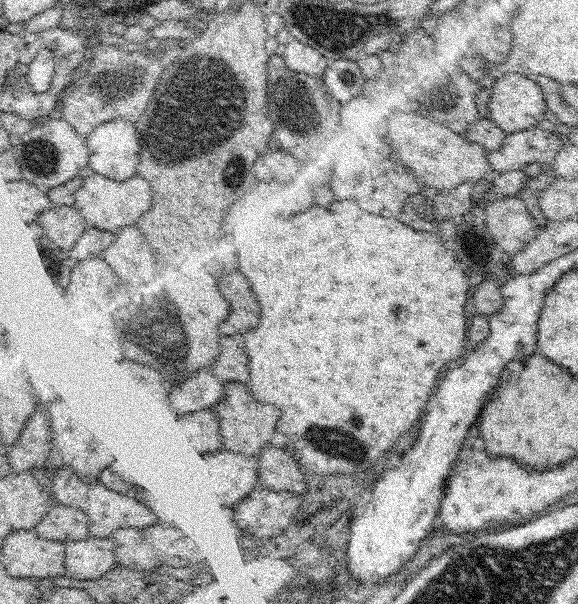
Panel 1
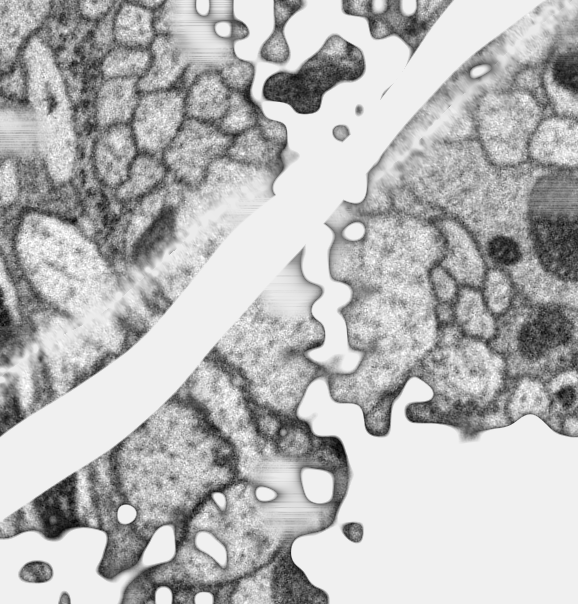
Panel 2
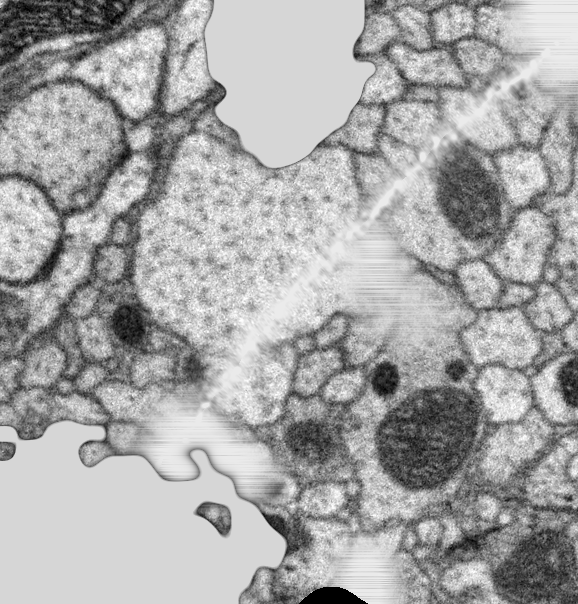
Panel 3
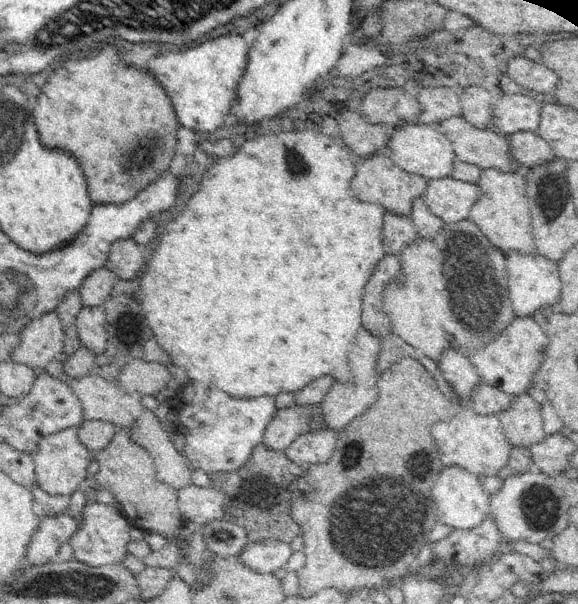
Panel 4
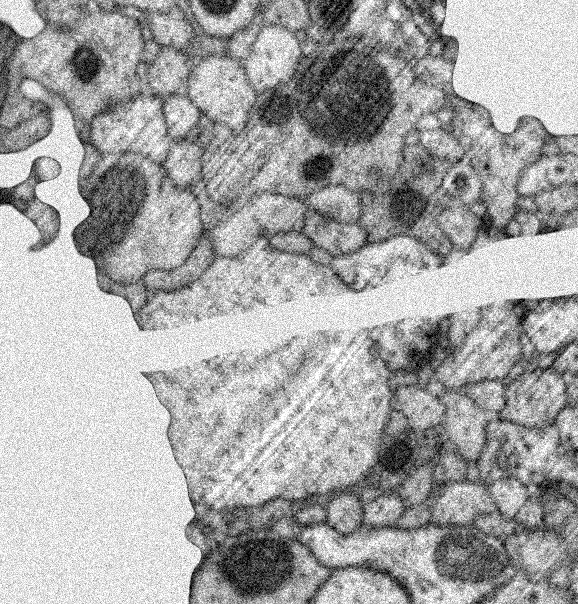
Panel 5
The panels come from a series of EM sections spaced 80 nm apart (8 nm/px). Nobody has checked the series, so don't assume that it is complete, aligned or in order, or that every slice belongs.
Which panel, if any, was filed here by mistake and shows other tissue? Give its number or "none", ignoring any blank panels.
none

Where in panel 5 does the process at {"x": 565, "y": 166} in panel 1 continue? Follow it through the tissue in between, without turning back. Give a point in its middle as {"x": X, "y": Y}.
{"x": 509, "y": 496}

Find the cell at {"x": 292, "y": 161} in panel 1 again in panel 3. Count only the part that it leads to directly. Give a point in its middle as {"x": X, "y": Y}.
{"x": 342, "y": 387}

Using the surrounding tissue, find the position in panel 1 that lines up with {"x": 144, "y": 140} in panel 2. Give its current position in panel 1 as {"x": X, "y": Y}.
{"x": 247, "y": 490}

